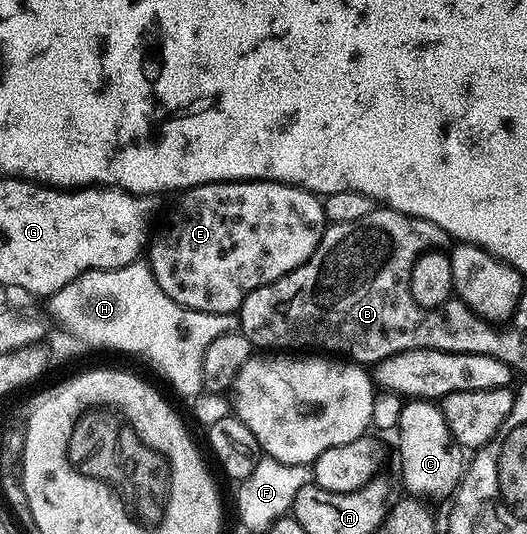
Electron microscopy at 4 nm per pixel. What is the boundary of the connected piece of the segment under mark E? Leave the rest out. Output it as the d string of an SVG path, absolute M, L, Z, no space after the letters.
M210 181L207 185L196 185L193 189L184 190L178 197L181 198L174 203L173 210L170 211L169 218L165 221L165 226L157 234L154 232L152 234L153 241L151 237L148 242L147 260L159 287L163 287L163 291L167 291L167 295L171 295L171 299L175 299L175 303L195 311L237 313L247 299L247 295L251 295L251 291L298 269L315 251L315 247L320 243L321 236L325 234L327 228L325 206L318 194L295 185L282 185L279 181Z

